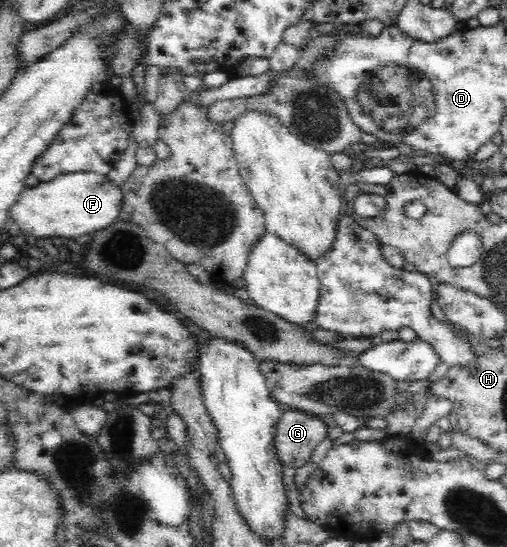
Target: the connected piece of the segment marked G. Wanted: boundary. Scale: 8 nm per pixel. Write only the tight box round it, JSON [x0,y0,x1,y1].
[274,412,331,470]

